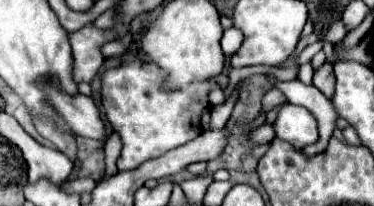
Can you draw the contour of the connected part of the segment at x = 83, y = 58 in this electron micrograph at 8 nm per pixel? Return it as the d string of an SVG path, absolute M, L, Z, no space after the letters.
M86 25L80 31L74 31L68 35L68 41L72 47L72 59L74 59L72 79L76 83L92 81L92 77L98 73L104 61L100 47L112 39L114 39L114 31L102 31L92 25Z

